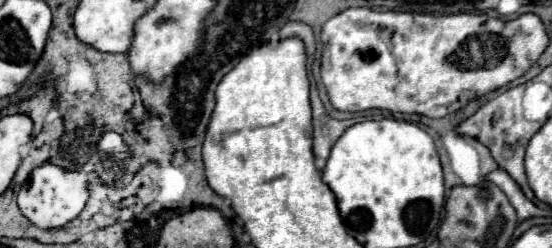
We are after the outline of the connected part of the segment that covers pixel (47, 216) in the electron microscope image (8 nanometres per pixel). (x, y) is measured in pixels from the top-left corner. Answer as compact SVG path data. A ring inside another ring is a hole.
M43 162L41 166L33 168L29 178L23 182L19 190L17 204L21 212L31 220L31 224L39 228L59 228L73 218L77 218L89 200L89 168L87 170L65 170L61 166L55 166L51 162Z

